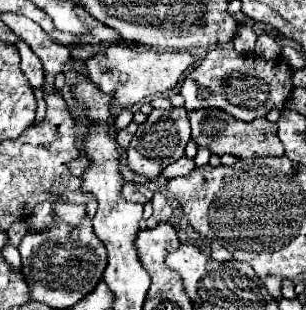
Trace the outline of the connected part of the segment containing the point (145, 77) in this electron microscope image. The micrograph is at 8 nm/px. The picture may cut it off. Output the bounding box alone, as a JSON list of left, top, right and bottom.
[87,44,195,108]

